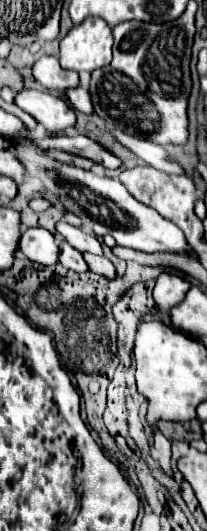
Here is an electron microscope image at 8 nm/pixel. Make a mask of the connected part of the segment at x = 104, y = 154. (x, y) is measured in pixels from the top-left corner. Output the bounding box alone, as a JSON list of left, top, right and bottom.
[33,135,123,169]

